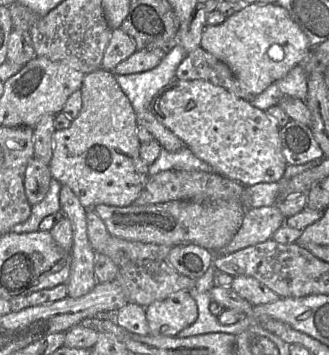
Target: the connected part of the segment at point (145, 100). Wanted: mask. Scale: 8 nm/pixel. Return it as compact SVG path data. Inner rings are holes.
M177 44L165 54L159 65L151 70L130 75L114 74L115 80L128 97L136 113L149 110L154 97L174 79L176 79L176 70L185 55L186 52L184 51L184 48Z

